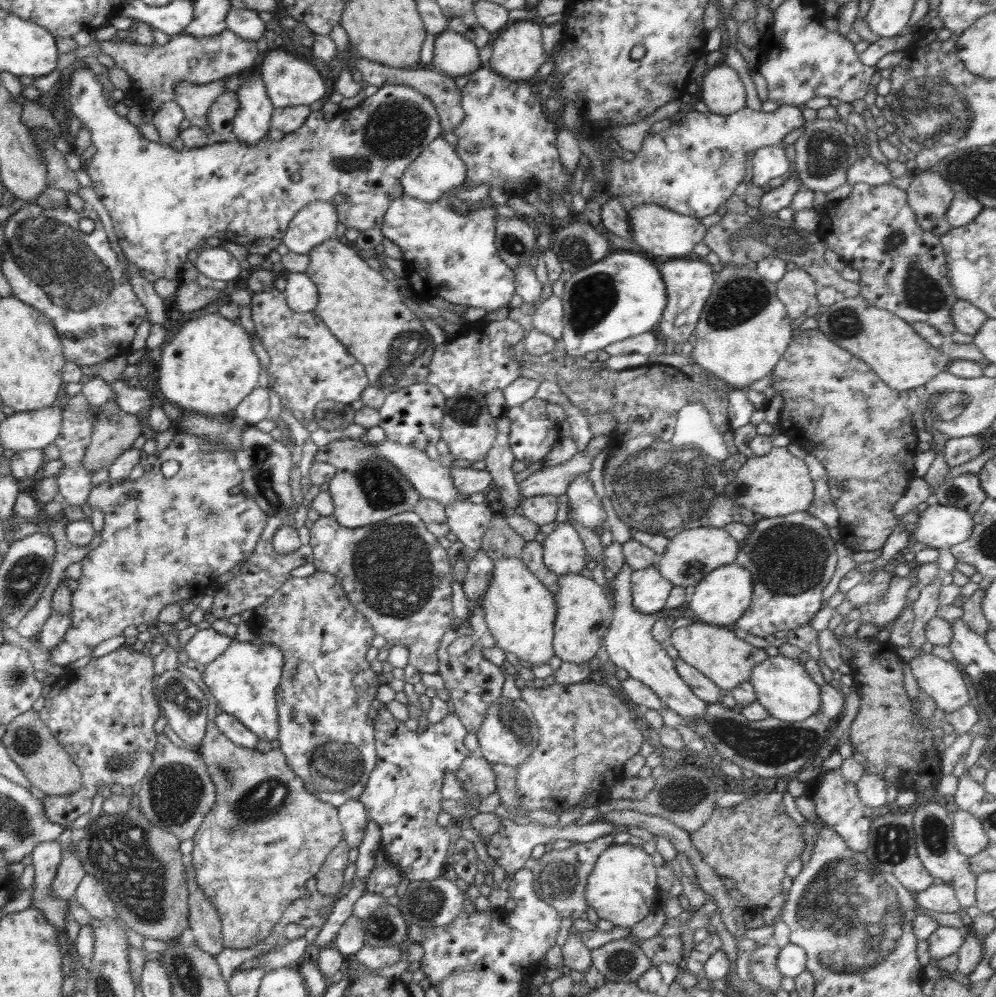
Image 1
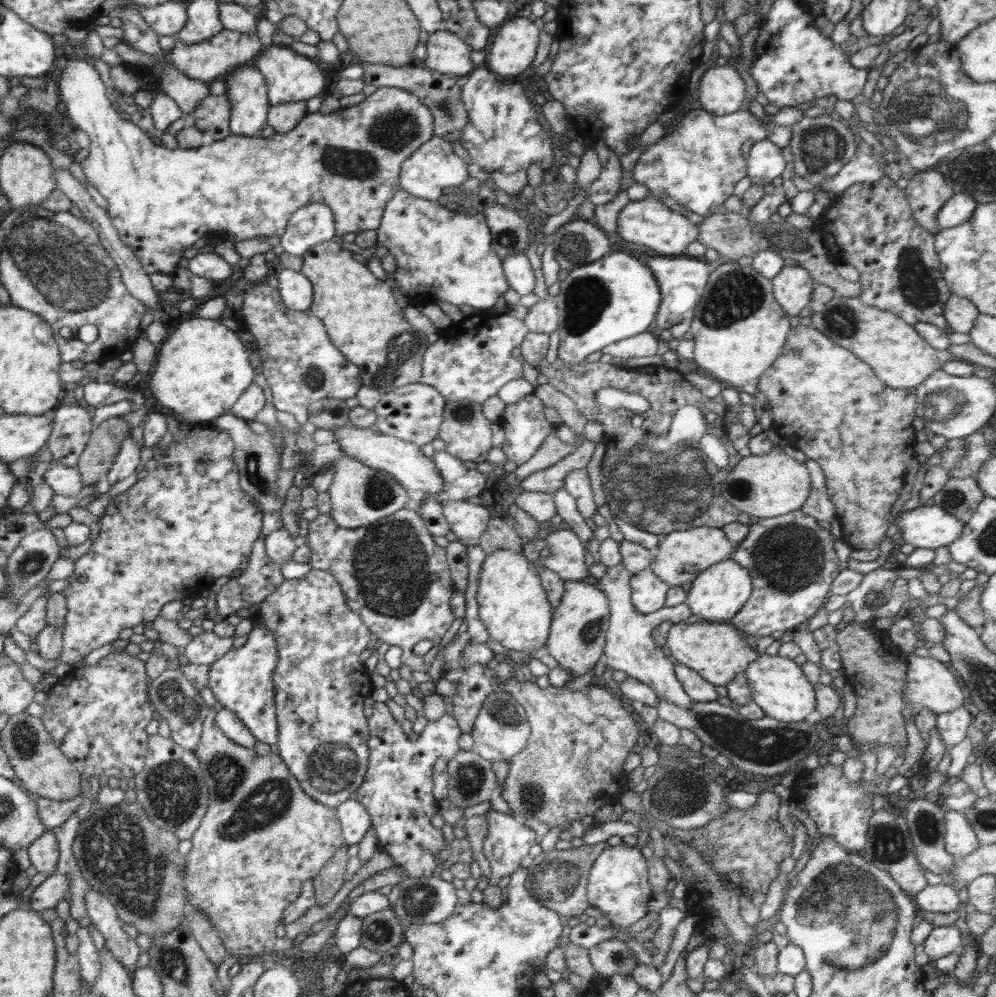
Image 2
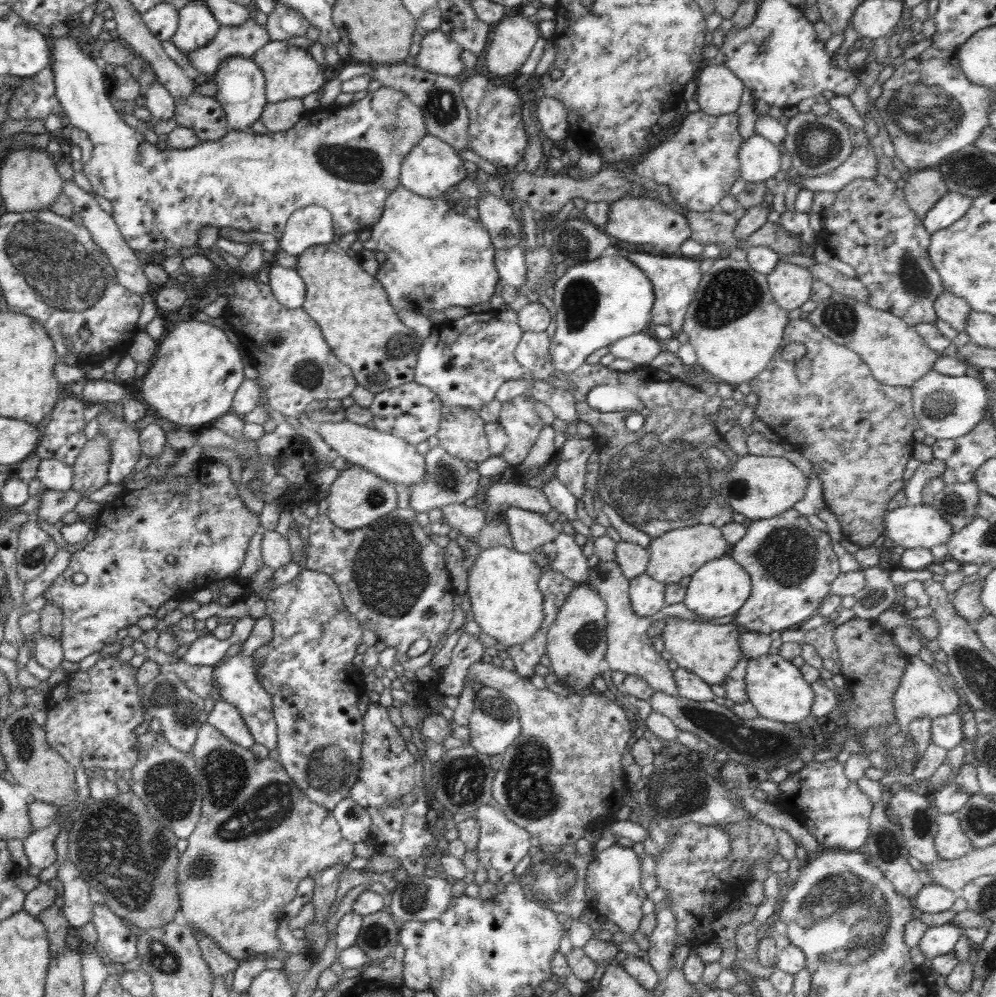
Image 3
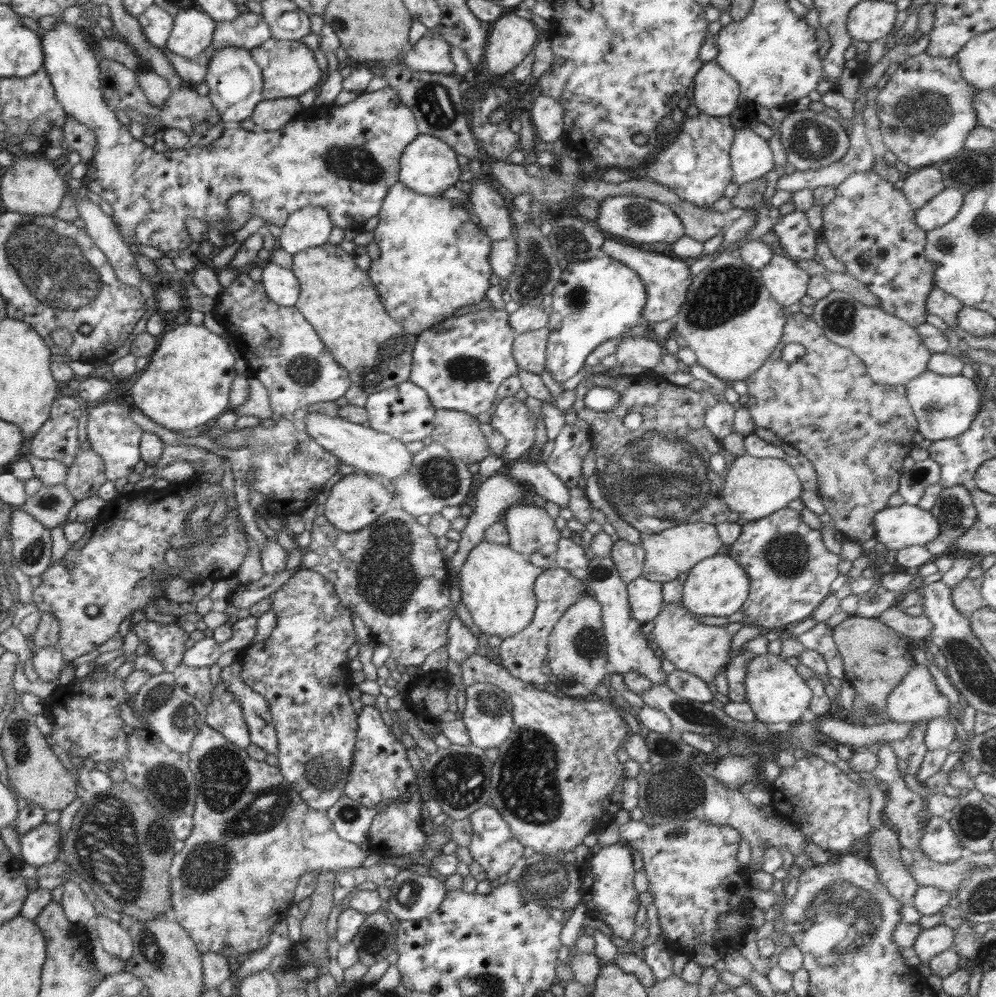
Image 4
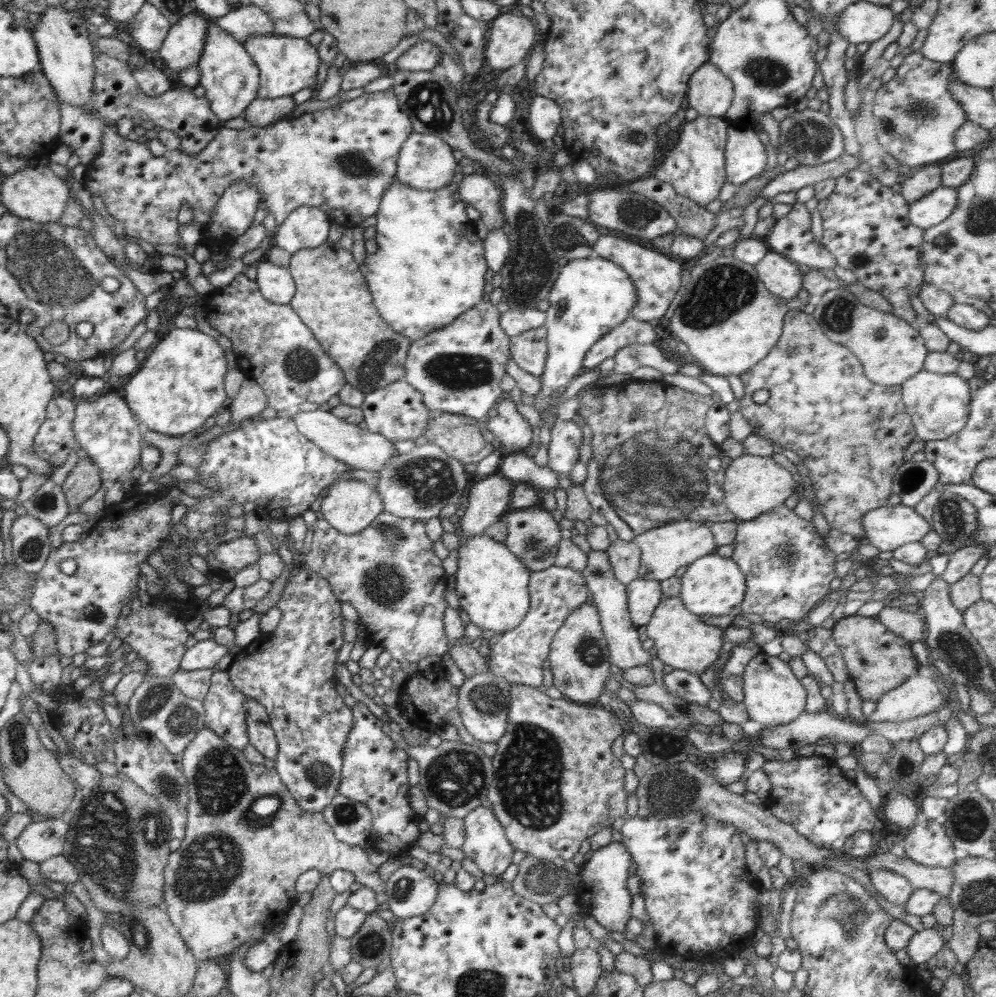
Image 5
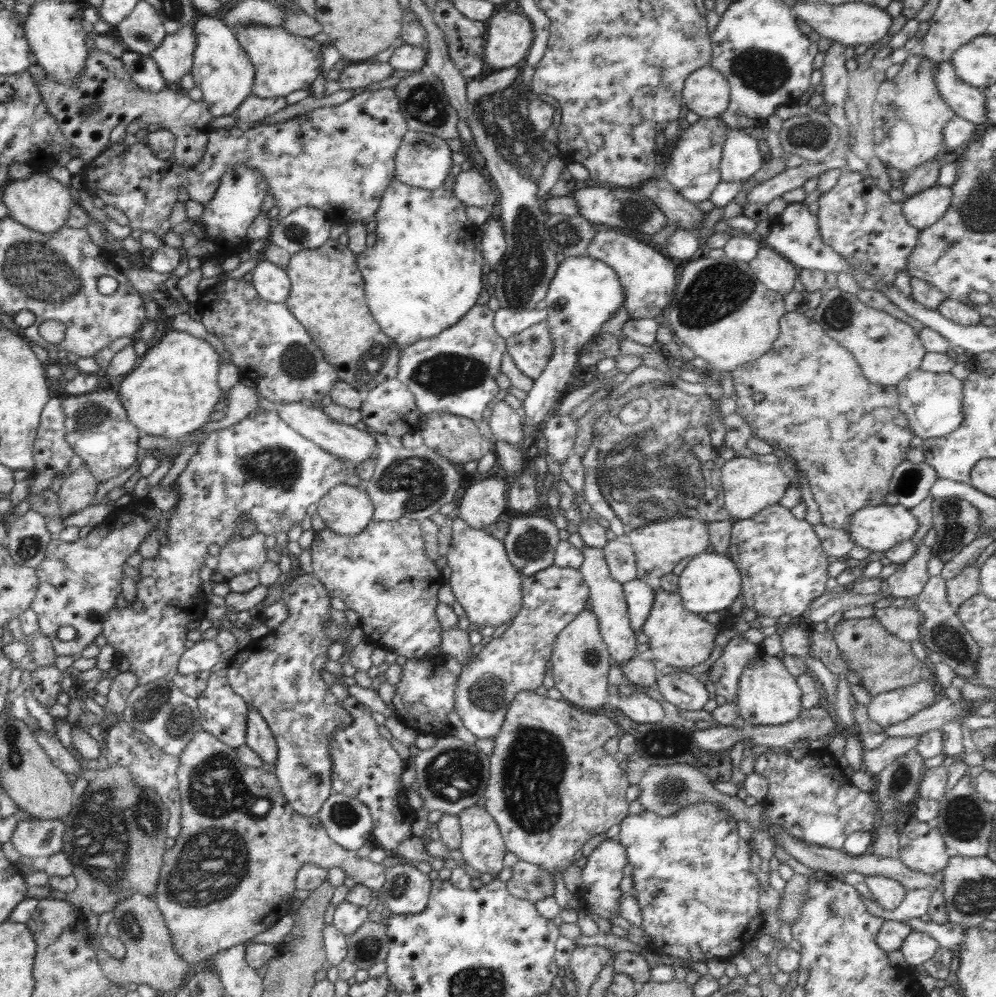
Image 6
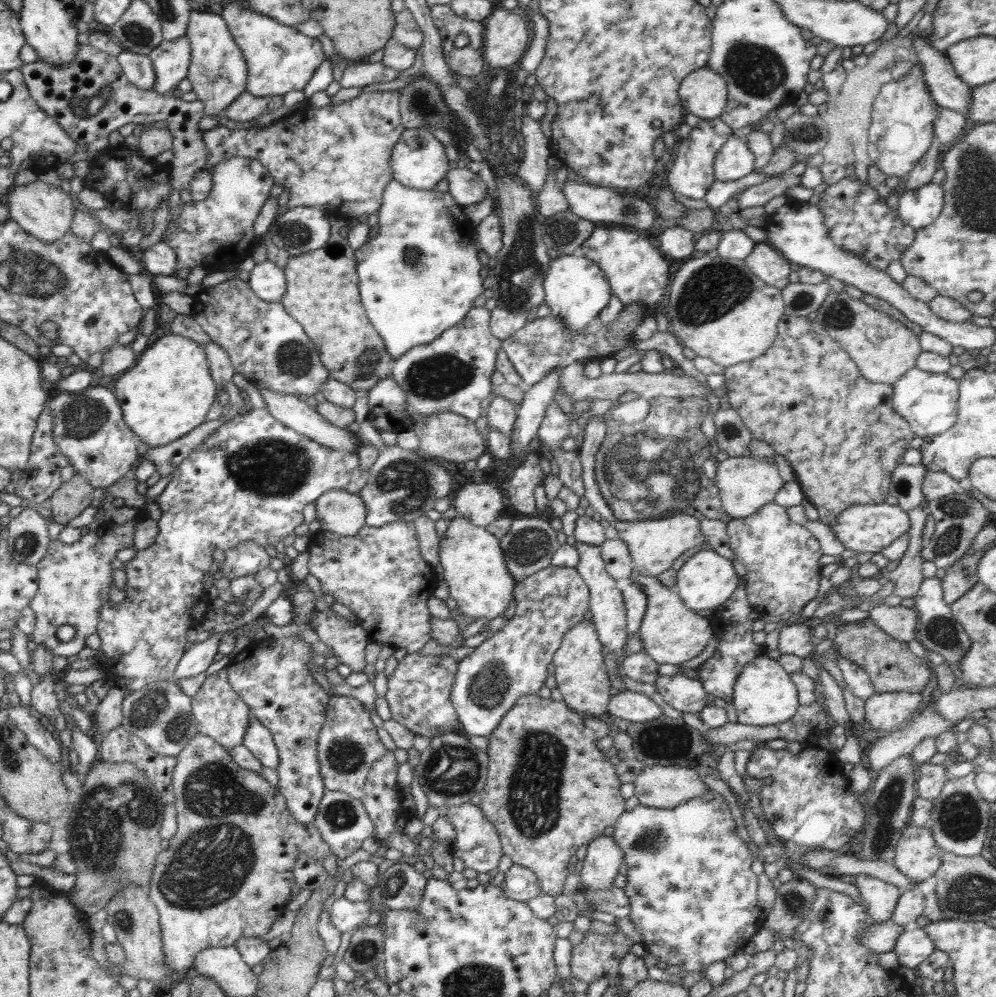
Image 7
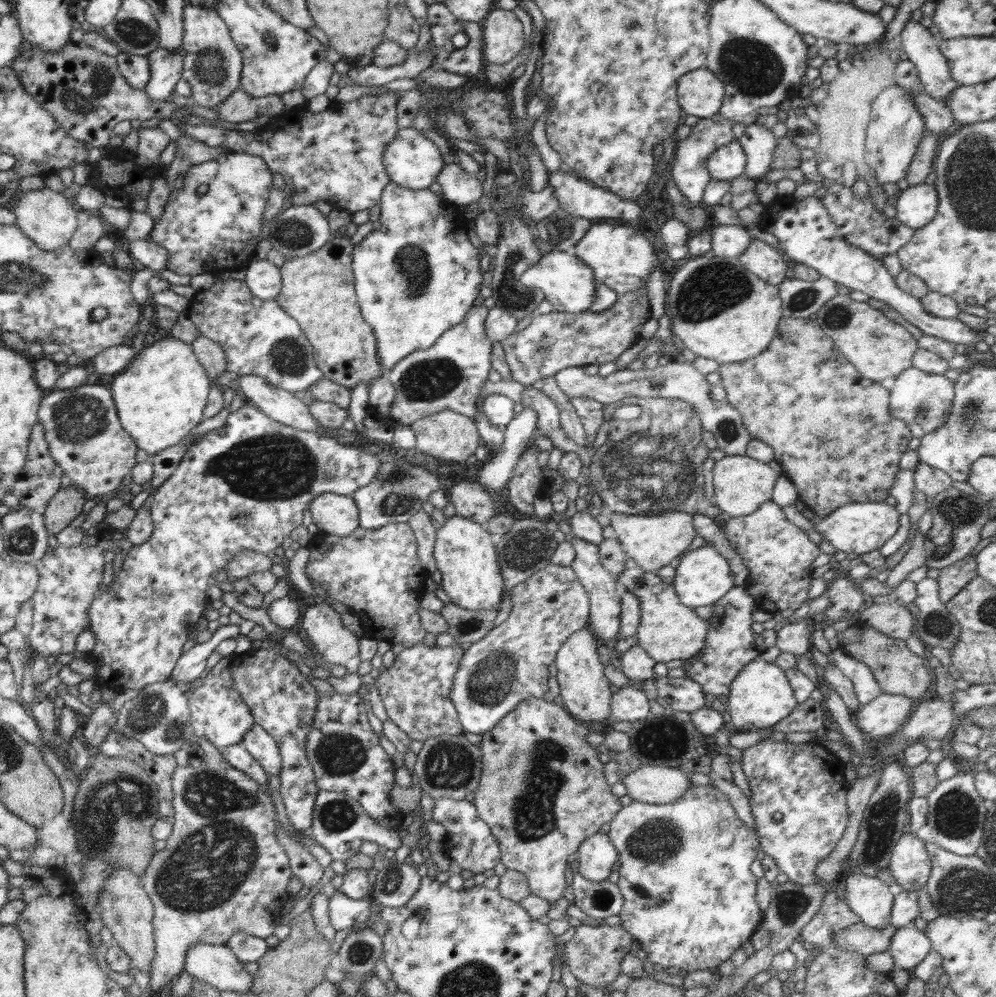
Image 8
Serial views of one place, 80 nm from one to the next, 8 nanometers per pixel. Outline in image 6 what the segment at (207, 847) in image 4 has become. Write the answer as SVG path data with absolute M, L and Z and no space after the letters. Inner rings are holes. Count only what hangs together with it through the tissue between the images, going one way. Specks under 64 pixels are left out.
M202 730L179 756L177 777L180 786L181 831L175 844L163 854L163 865L152 899L163 914L172 935L173 949L190 965L207 960L214 953L246 943L265 932L286 914L294 902L297 872L302 865L338 867L356 883L380 891L387 863L374 863L336 844L317 816L298 814L280 791L277 776L239 761L237 752Z

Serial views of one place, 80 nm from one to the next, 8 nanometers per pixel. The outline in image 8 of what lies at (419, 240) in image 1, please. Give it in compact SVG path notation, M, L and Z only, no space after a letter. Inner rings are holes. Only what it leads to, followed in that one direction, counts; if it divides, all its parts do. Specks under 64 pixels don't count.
M388 182L381 195L380 228L353 246L358 305L374 331L386 375L406 355L430 348L443 332L462 323L483 286L481 256L468 238L471 224L459 206L439 195Z

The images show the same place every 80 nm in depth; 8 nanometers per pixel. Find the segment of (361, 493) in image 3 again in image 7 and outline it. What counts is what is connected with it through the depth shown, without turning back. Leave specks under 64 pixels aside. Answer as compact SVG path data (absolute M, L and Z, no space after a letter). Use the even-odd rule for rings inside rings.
M330 490L316 499L316 519L325 531L354 536L365 525L368 508L358 493Z

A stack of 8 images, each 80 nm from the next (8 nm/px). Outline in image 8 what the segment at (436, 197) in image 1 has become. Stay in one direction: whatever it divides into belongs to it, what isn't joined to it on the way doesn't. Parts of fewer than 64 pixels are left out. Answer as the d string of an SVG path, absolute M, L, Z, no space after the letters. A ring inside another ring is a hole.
M412 126L398 129L396 136L387 144L383 165L391 182L413 190L423 190L434 184L436 176L445 164L442 161L442 153L434 142Z

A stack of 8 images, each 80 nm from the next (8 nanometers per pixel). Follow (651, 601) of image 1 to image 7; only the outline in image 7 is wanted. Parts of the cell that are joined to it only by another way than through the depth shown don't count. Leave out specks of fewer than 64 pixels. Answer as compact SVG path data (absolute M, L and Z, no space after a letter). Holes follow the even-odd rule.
M620 579L616 586L621 590L626 609L626 630L631 635L640 628L648 599L643 588L631 579Z

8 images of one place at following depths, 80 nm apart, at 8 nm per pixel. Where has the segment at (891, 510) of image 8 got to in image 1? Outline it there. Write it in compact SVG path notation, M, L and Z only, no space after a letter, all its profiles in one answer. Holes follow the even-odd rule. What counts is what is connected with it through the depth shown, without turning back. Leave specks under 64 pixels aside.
M930 505L918 513L916 529L911 532L914 542L942 549L970 538L974 527L973 515L955 506Z

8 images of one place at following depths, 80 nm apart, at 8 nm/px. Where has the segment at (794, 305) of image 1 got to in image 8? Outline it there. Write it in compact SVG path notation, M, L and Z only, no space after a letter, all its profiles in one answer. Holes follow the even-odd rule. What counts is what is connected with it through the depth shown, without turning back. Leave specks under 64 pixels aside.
M752 240L749 248L746 248L746 252L738 260L746 270L753 272L768 284L779 286L786 278L788 260L783 253L771 248L762 240Z

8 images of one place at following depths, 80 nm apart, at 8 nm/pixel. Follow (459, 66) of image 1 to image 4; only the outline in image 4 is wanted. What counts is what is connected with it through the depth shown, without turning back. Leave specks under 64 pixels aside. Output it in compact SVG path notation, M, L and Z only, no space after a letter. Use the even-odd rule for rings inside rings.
M422 37L400 62L416 71L454 74L450 59L450 44L443 37Z

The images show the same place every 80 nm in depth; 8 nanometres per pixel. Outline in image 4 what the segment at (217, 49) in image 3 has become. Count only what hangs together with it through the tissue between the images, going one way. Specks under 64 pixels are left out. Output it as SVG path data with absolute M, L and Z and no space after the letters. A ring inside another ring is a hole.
M249 11L231 21L218 21L213 32L212 44L204 51L201 63L209 63L214 49L238 47L249 52L251 48L265 43L270 37L269 24L259 13Z

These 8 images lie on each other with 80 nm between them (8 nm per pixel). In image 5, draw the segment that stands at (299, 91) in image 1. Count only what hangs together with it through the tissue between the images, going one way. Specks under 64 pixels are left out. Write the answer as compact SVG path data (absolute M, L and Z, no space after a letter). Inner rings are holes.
M270 33L250 35L243 45L259 68L258 97L263 99L291 97L299 90L315 86L318 64L321 60L317 47L308 43L307 39Z

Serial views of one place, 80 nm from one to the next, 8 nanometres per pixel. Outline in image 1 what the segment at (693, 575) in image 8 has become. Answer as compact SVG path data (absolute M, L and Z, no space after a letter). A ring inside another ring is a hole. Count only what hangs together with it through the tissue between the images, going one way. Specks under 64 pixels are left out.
M736 563L715 568L695 586L686 608L695 621L721 627L732 627L750 606L753 593L751 574Z

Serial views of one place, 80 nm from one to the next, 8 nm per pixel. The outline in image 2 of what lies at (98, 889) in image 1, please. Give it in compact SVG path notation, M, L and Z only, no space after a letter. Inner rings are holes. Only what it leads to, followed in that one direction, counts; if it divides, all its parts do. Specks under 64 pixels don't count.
M89 886L85 901L87 916L104 937L105 948L109 948L114 958L126 969L134 972L141 948L136 945L136 940L124 932L115 906L93 886Z

